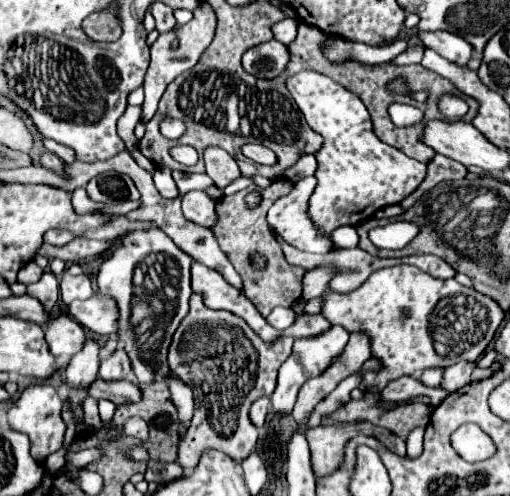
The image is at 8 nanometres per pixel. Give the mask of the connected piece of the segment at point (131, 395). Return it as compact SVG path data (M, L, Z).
M96 380L92 386L90 386L90 396L92 398L106 398L110 402L114 402L116 406L120 404L130 404L130 402L138 402L142 392L140 392L140 386L134 384L134 382L128 382L128 380L120 380L120 382L104 382L104 380Z

